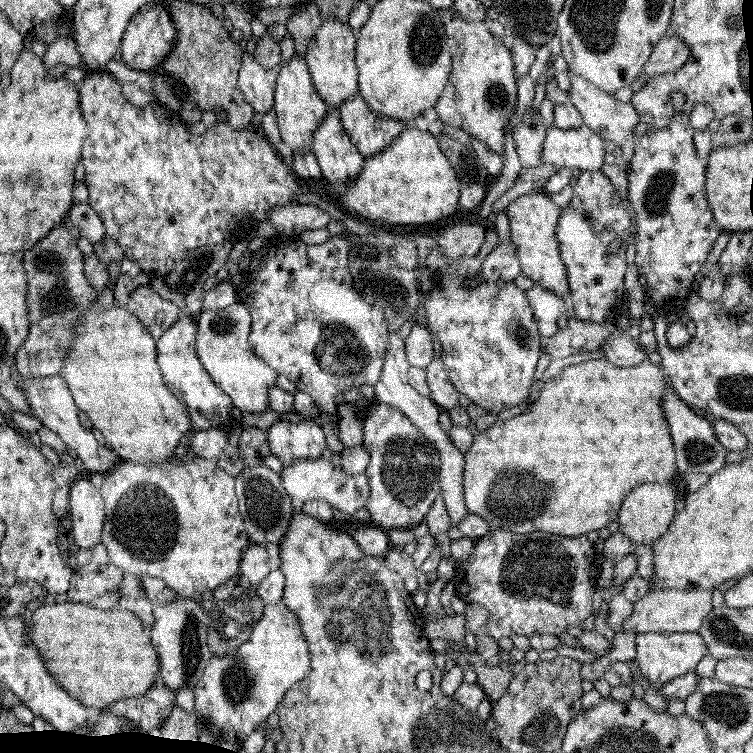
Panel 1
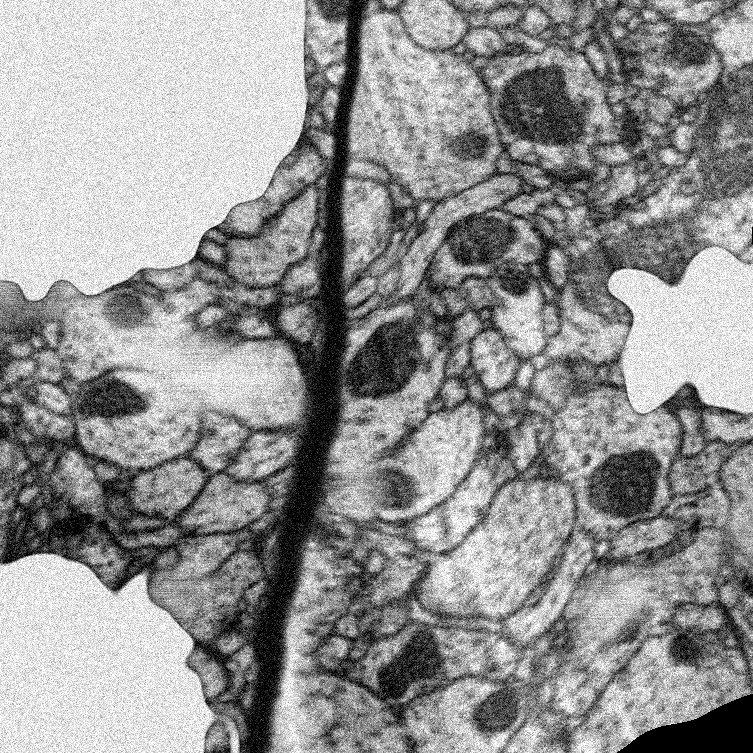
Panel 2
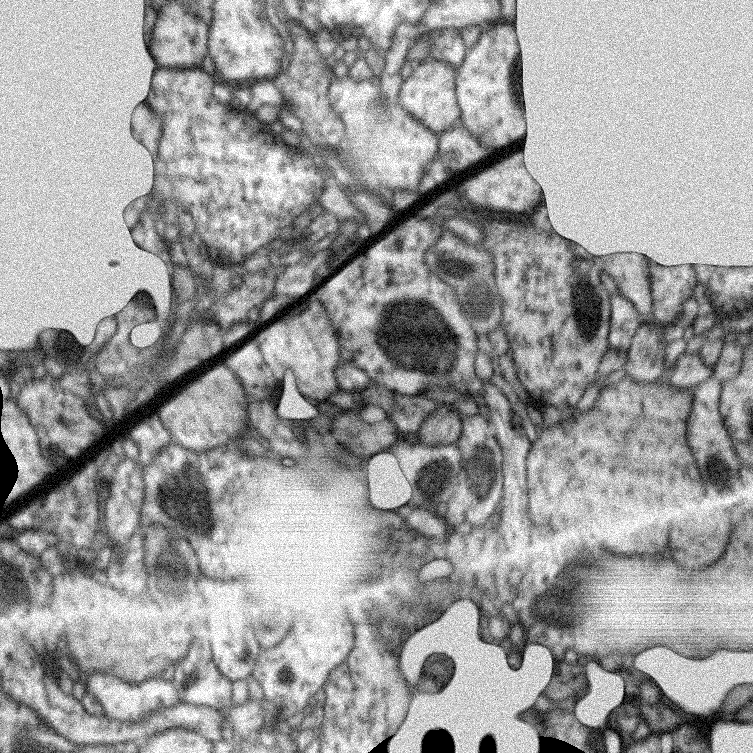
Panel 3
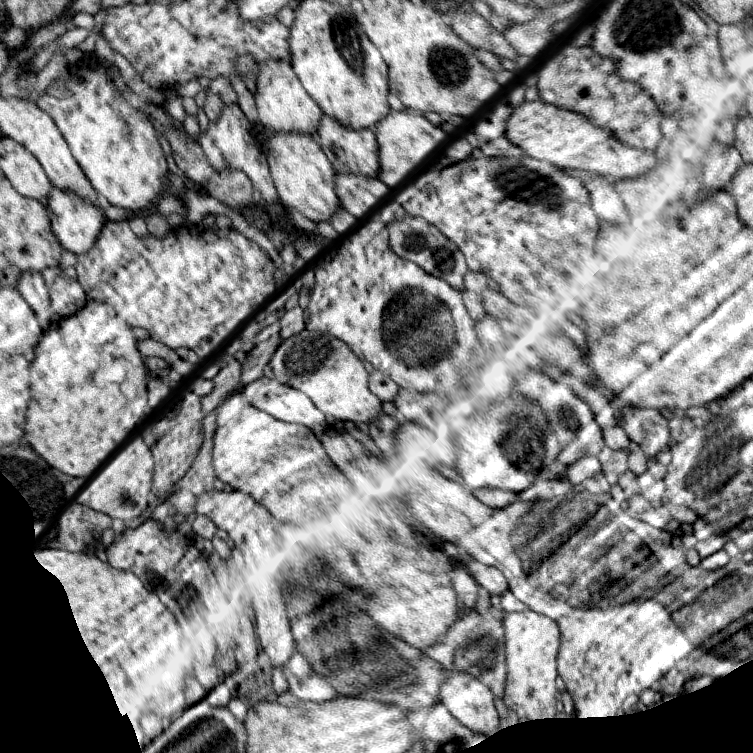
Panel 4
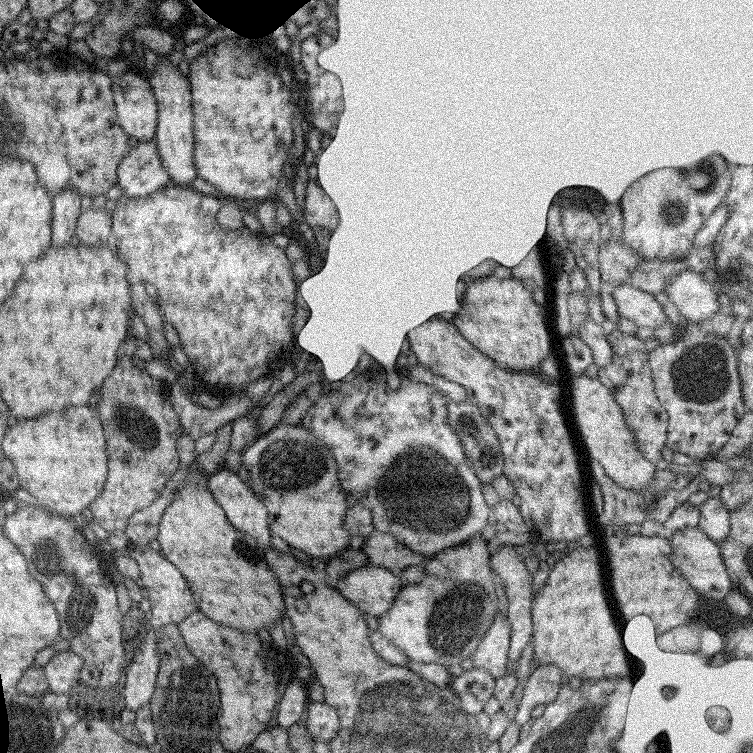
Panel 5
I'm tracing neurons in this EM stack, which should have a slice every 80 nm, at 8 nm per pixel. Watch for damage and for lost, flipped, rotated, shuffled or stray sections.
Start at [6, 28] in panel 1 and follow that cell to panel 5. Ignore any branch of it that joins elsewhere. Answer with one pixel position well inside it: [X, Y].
[66, 206]

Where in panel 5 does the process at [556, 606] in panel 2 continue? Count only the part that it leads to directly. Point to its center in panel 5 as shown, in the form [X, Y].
[171, 599]

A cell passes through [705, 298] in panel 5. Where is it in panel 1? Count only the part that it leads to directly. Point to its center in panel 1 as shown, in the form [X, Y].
[615, 121]

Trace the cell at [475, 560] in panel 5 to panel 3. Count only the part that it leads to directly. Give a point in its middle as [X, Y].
[444, 426]

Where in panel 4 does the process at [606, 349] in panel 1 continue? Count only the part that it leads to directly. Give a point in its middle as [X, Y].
[719, 169]

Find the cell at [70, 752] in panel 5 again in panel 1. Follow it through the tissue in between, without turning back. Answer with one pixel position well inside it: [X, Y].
[98, 656]

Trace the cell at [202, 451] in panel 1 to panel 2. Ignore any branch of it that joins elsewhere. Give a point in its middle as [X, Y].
[522, 447]

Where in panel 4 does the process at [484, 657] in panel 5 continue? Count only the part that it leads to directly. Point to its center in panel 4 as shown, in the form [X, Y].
[573, 421]

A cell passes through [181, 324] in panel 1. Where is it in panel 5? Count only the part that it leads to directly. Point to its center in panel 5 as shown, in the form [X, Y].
[244, 511]

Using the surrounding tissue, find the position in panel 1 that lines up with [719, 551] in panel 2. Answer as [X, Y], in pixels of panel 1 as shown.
[46, 586]

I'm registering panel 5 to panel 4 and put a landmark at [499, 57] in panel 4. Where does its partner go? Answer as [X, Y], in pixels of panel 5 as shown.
[581, 274]

